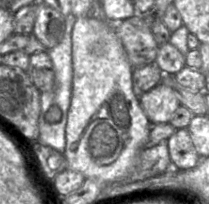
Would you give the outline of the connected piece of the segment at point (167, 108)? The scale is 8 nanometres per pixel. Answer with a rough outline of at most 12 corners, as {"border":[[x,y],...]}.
{"border":[[162,82],[138,98],[152,125],[169,122],[181,105]]}

